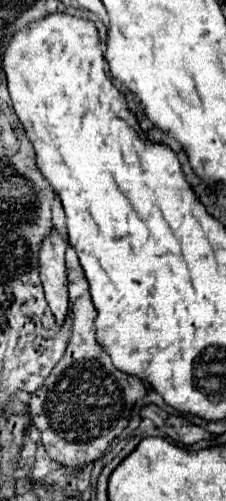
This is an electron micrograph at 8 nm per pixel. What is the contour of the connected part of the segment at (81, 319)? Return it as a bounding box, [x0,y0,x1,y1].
[28,296,146,472]

